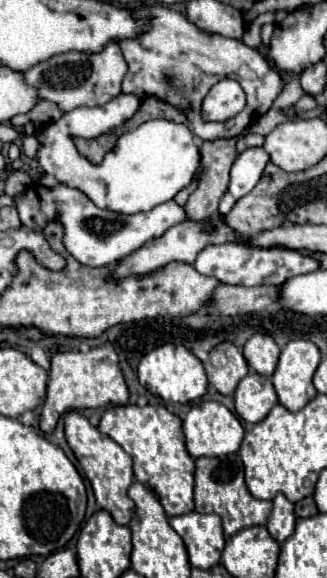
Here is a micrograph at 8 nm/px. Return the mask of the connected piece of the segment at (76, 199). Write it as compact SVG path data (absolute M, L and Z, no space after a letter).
M30 185L16 197L16 209L18 215L22 215L22 223L28 225L30 229L44 229L46 223L56 219L64 227L64 247L66 251L82 265L86 267L104 267L112 265L120 259L124 259L128 253L134 253L140 249L140 245L146 245L148 241L160 237L166 229L172 225L178 225L180 221L186 219L186 213L180 205L174 201L166 201L164 205L156 205L156 209L144 211L144 213L134 213L134 215L122 215L114 211L106 211L96 207L84 193L78 189L70 189L66 185L58 187L44 187L44 185Z

